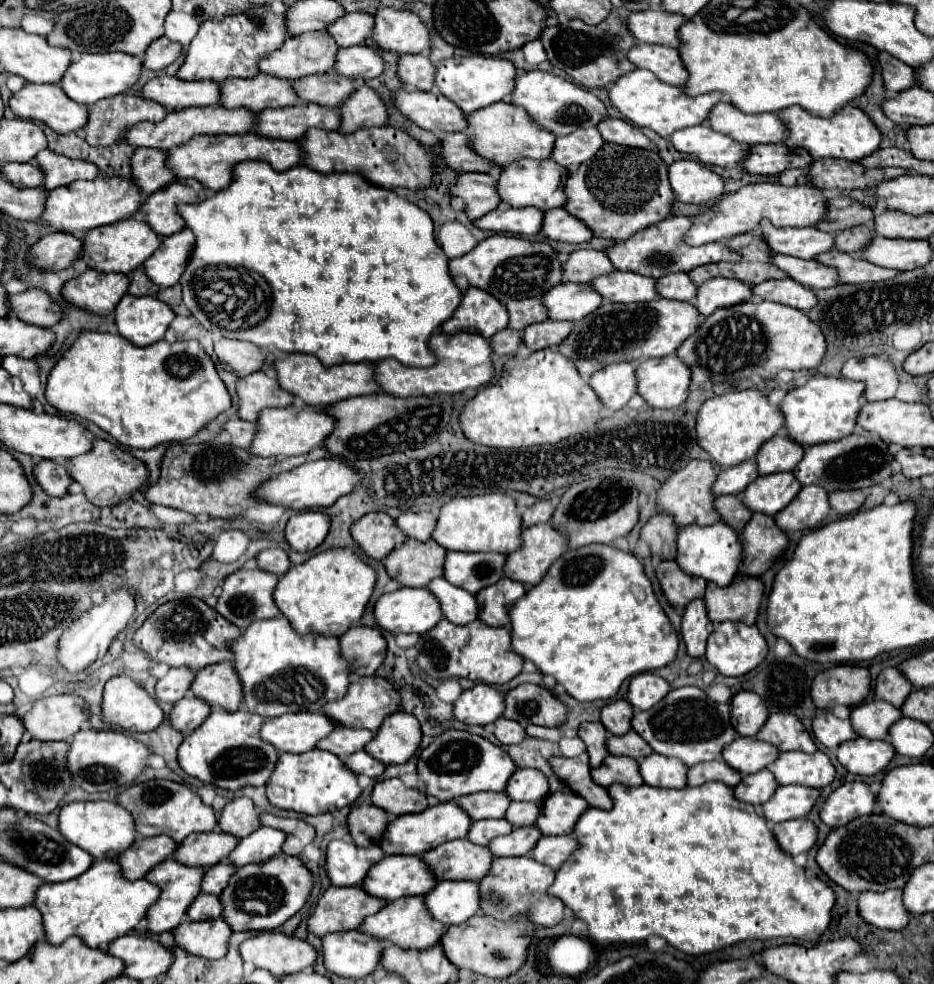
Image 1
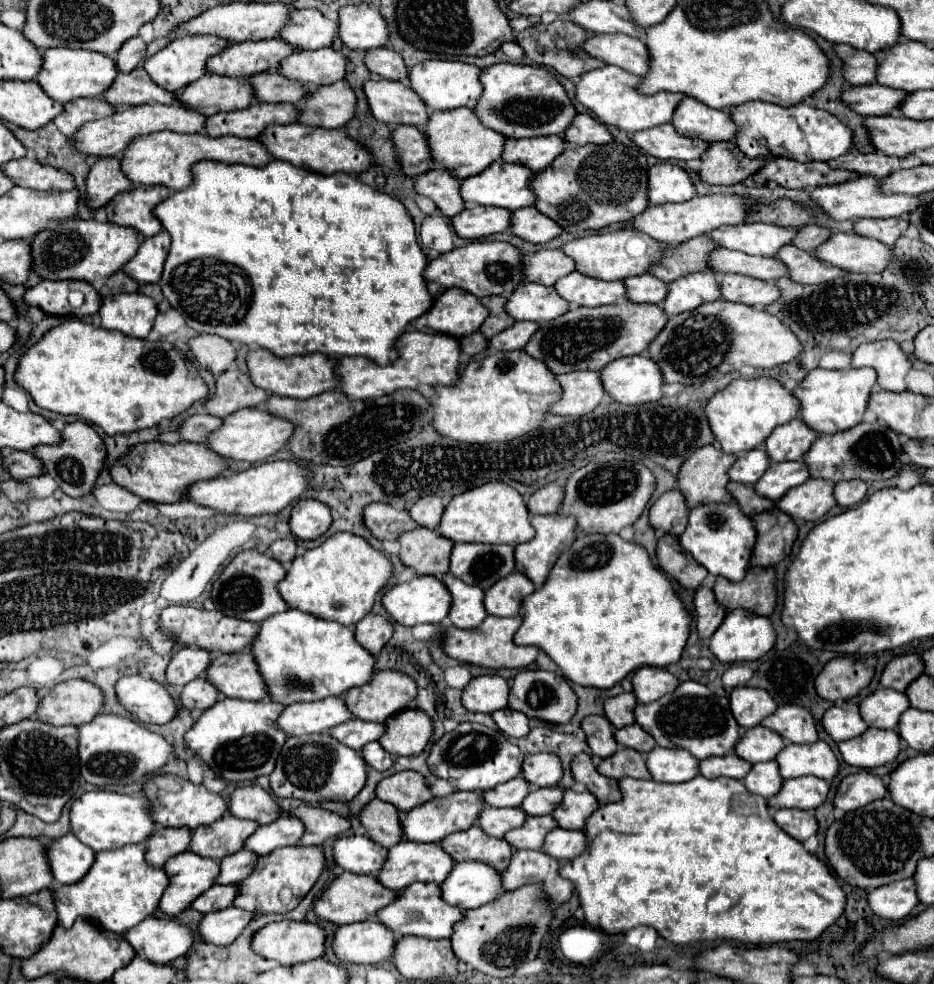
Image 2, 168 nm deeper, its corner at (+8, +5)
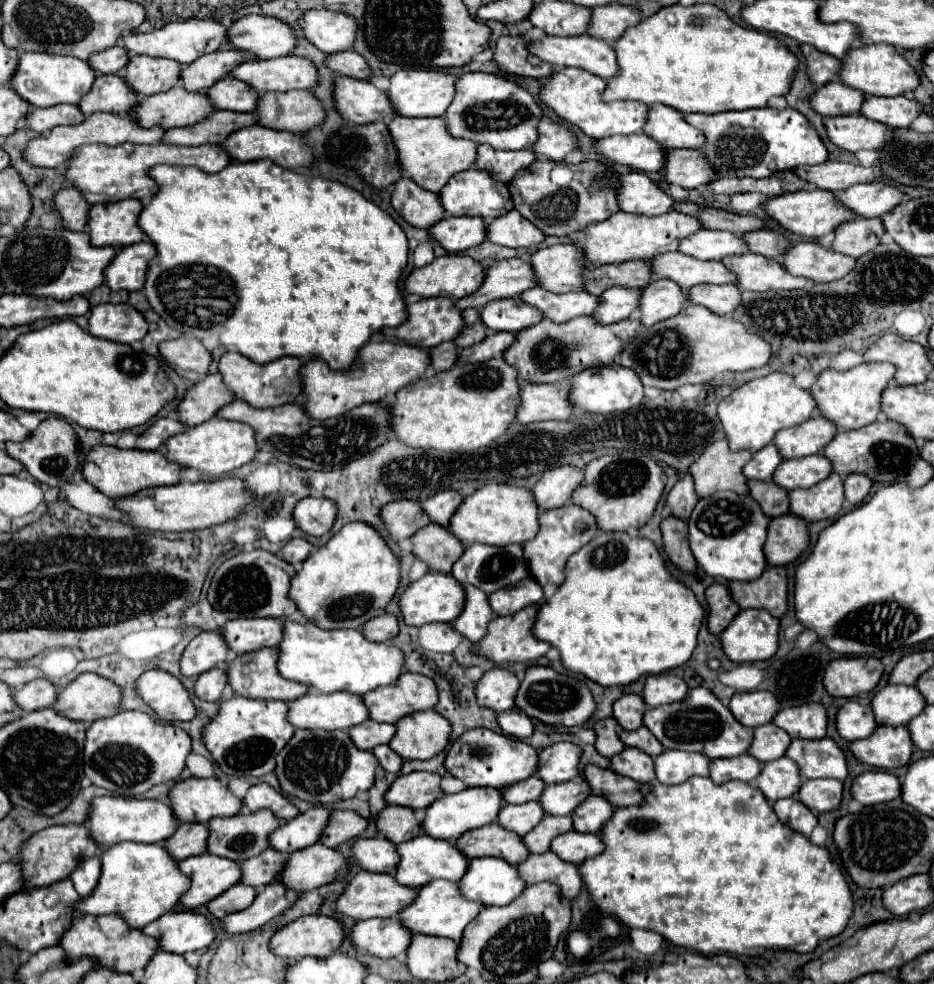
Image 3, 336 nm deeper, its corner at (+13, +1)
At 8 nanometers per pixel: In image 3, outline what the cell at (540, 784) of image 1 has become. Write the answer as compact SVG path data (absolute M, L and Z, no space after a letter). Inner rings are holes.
M556 742L540 752L538 776L546 784L568 782L580 772L582 748L572 742Z

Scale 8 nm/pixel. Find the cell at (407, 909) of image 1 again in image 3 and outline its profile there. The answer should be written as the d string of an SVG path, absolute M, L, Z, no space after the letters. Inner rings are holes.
M434 880L434 882L420 888L420 894L414 900L414 904L404 908L398 914L398 918L406 928L410 928L416 934L420 932L420 934L428 934L428 936L442 936L442 938L460 940L464 928L476 918L480 908L482 908L482 904L476 904L474 900L464 900L464 896L460 896L458 882Z

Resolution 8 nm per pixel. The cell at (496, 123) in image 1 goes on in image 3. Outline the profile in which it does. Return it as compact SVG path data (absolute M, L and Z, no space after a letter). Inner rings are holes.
M396 116L388 120L390 136L398 150L398 160L402 174L412 178L420 188L430 192L440 192L440 188L448 182L450 176L468 170L474 166L476 160L476 144L470 140L452 138L446 132L442 118L402 118Z

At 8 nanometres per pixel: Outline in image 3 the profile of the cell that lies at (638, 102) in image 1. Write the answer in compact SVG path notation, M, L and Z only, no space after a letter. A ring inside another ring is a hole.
M558 68L550 78L544 80L542 90L538 94L540 102L548 108L552 108L558 118L564 122L580 128L586 136L598 140L614 134L636 134L642 132L644 118L648 112L648 106L640 102L604 102L602 94L606 90L606 82L600 76L588 74L580 68Z

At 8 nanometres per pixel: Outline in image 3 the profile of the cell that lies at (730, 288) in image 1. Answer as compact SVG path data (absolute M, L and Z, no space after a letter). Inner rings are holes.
M652 280L648 288L640 290L640 324L650 328L656 322L676 316L686 300L688 294L672 280Z

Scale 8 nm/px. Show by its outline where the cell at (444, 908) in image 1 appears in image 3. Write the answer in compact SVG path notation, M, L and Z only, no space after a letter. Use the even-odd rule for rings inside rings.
M472 860L472 866L460 880L460 890L468 900L478 900L486 906L504 906L510 904L514 898L520 896L520 892L526 888L526 884L520 880L520 874L516 872L516 866L504 864L504 860Z

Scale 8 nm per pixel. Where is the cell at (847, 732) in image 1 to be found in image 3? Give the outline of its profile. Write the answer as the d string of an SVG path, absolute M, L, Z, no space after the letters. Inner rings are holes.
M856 700L846 702L836 716L836 726L842 738L854 742L860 738L868 738L876 730L876 718L872 716L872 708L864 706Z

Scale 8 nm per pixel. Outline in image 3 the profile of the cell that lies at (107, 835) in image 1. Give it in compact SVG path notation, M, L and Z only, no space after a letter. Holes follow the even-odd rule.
M102 796L102 798L94 798L94 802L92 802L88 826L90 826L90 836L96 842L110 848L124 840L144 842L144 844L154 844L154 842L164 844L164 840L168 840L176 832L178 820L176 820L172 808L160 800Z

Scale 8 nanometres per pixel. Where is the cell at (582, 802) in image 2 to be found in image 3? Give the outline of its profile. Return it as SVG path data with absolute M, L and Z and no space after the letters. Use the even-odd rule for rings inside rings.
M588 796L572 814L574 820L574 828L578 832L600 832L600 828L604 828L604 824L612 818L614 808L612 804L608 804L608 800L604 800L604 796Z

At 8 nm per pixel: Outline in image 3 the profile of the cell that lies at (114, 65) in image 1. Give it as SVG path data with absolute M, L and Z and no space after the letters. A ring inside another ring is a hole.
M22 52L20 64L10 80L12 90L36 108L48 108L56 104L78 104L80 98L90 90L96 74L86 60L74 56L58 56L46 52Z

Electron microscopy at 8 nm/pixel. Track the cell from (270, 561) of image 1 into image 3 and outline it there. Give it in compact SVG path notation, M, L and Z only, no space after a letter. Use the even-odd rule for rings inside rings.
M292 538L292 540L282 548L282 556L284 556L286 562L294 564L296 568L300 568L300 566L302 566L302 560L308 558L310 550L312 550L312 544L310 544L308 540L304 540L304 538Z

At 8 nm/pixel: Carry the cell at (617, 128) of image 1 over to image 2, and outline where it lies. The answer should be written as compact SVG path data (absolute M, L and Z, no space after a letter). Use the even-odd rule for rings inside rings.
M577 114L573 124L567 128L565 132L565 140L573 146L583 146L583 144L607 144L613 140L613 134L609 132L607 126L599 124L597 118L593 118L591 114Z

